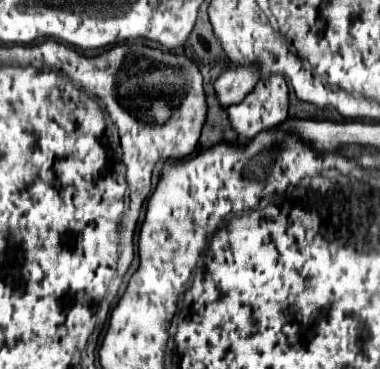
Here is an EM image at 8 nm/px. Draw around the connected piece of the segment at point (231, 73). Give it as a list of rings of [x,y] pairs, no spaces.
[[[252,63],[252,65],[244,65],[244,67],[224,71],[218,77],[214,87],[216,87],[220,103],[230,107],[230,105],[240,103],[254,89],[254,85],[258,81],[260,81],[260,65]]]

